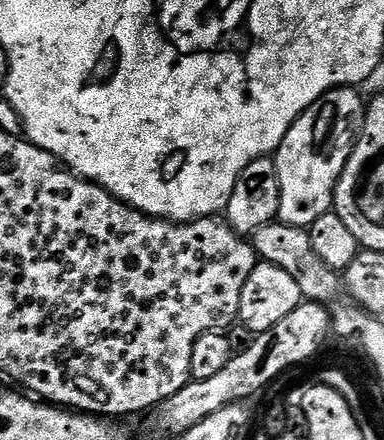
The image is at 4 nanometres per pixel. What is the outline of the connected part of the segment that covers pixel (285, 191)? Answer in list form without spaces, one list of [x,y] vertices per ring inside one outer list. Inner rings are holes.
[[[356,87],[332,88],[319,102],[315,102],[298,118],[287,130],[283,142],[277,147],[275,163],[279,178],[279,210],[277,220],[287,226],[309,229],[323,214],[334,211],[333,193],[337,190],[337,183],[351,158],[354,146],[361,137],[361,128],[365,125],[366,101]]]

